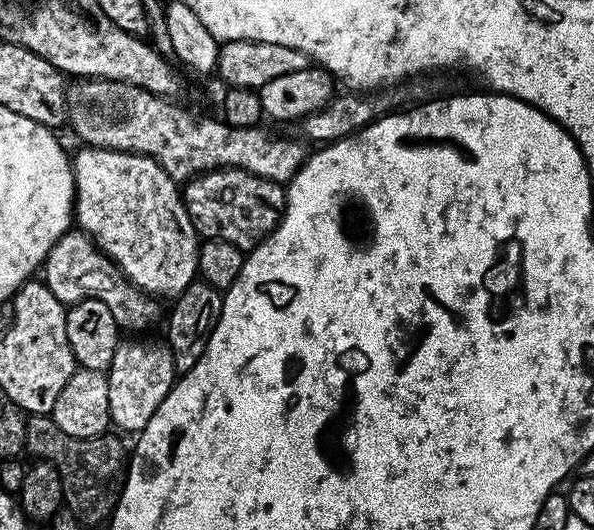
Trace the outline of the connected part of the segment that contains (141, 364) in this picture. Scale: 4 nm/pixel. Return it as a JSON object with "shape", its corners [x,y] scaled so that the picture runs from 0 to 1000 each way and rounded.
{"shape":[[[204,643],[195,664],[190,666],[189,687],[180,700],[182,717],[182,766],[187,798],[222,819],[237,817],[237,811],[247,804],[256,783],[268,770],[276,755],[276,747],[293,728],[300,709],[300,700],[295,694],[293,668],[288,664],[285,651],[274,643],[256,645],[212,645]]]}

